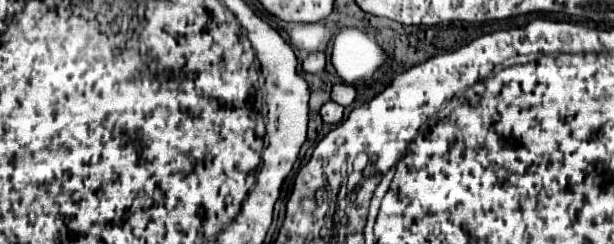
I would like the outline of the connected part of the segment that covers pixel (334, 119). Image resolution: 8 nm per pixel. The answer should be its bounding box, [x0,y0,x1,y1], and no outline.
[321,101,343,125]

